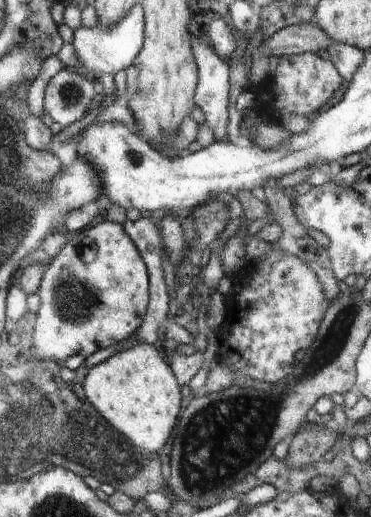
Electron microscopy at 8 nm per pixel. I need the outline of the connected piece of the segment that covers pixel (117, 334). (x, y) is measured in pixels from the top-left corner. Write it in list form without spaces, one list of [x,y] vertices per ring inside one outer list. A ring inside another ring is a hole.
[[[107,219],[99,220],[77,231],[67,240],[64,248],[45,266],[41,283],[36,292],[40,295],[40,308],[32,333],[32,350],[35,357],[64,362],[69,356],[84,358],[98,349],[122,344],[132,337],[142,324],[149,303],[149,276],[132,239],[122,224]]]

